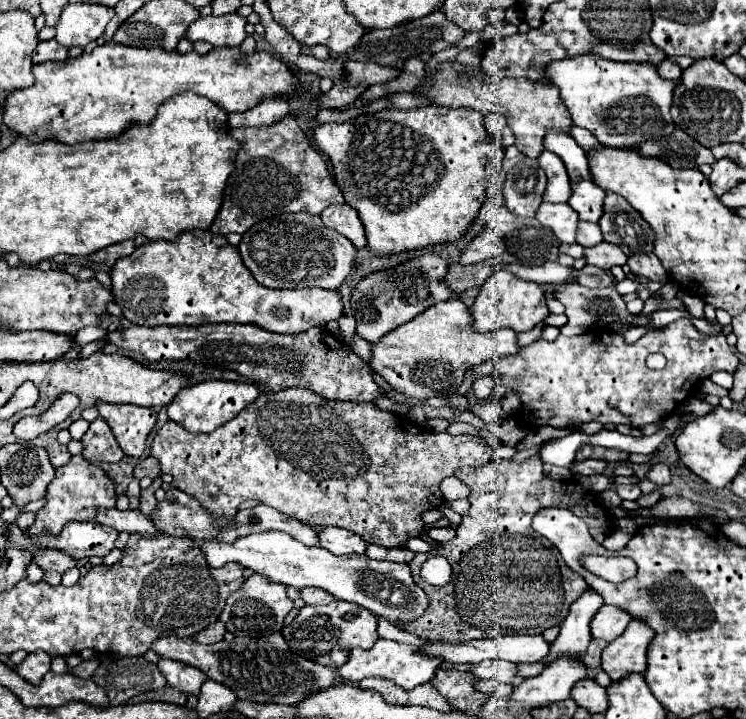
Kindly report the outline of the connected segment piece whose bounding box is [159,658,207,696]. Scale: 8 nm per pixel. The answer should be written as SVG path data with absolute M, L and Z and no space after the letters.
M161 658L159 668L165 674L169 686L177 688L185 696L197 696L203 682L207 680L207 676L201 670L197 670L193 666L187 666L187 664L181 664L181 662Z

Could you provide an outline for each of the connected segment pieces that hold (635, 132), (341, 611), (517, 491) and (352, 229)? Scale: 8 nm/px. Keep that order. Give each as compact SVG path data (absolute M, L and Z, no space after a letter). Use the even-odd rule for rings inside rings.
M583 54L581 58L551 62L543 80L545 84L559 88L561 102L571 112L573 122L591 130L605 146L637 146L647 140L669 136L675 128L669 108L673 88L679 84L679 80L659 78L653 64L609 62L605 58L597 58L597 54Z
M331 602L327 606L303 606L295 620L281 630L287 646L303 658L317 664L339 668L347 662L351 648L371 648L377 642L377 618L353 602Z
M529 458L523 464L495 460L479 468L461 468L455 474L465 486L469 486L471 508L463 514L463 520L457 528L457 534L449 542L433 544L429 552L419 552L409 562L413 580L429 596L429 608L413 622L397 624L397 628L415 634L425 640L441 642L467 642L473 638L497 638L497 636L521 636L543 632L551 626L557 626L565 620L569 612L571 598L565 598L561 604L533 606L533 604L495 604L495 584L489 576L491 556L501 556L501 550L513 550L513 544L535 544L535 530L531 528L531 518L543 506L561 506L569 508L581 516L595 542L603 542L615 526L609 518L609 510L603 510L595 500L595 494L585 492L577 482L557 482L543 474L541 462ZM431 556L445 556L453 568L451 582L445 586L431 586L421 576L421 564Z
M349 204L329 206L327 210L321 212L321 220L325 226L343 234L355 248L367 246L367 238L365 238L365 230L359 220L359 214Z

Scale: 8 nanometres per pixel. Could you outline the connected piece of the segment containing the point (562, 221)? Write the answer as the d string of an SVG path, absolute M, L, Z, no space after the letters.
M543 202L535 216L543 226L551 228L559 242L575 244L575 232L577 232L577 212L569 204L547 204Z

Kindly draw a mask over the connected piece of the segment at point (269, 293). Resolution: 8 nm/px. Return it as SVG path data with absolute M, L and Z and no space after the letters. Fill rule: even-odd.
M189 230L183 232L177 242L147 242L135 248L127 258L117 260L111 270L111 286L115 304L123 310L125 318L137 326L200 326L217 322L257 324L277 334L299 334L313 326L325 326L343 314L341 298L335 290L305 288L305 290L271 290L251 276L243 266L239 250L227 242L225 236L213 234L211 230Z

